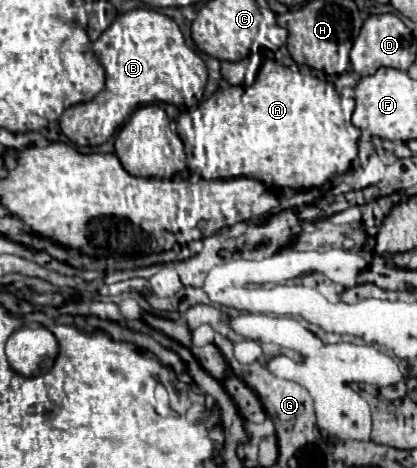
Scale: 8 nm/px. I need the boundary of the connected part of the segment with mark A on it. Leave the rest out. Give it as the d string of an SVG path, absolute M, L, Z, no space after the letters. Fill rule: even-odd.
M274 59L263 61L252 86L230 86L216 90L194 110L178 116L178 134L183 140L188 168L204 180L218 178L254 178L268 188L320 188L334 176L346 174L358 154L361 130L352 126L348 112L342 108L342 96L332 83L326 84L310 73L302 74L299 67L288 67Z

